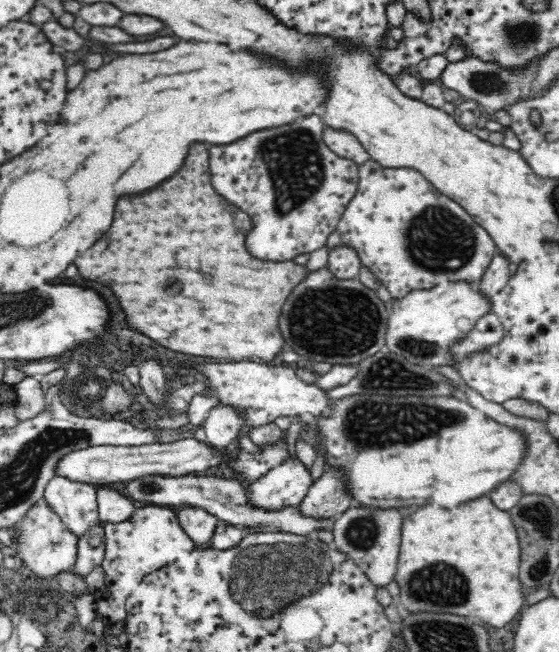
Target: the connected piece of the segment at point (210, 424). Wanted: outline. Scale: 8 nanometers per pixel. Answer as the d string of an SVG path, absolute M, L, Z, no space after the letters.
M212 407L206 413L204 420L205 442L215 452L225 450L237 442L244 425L245 423L232 407Z

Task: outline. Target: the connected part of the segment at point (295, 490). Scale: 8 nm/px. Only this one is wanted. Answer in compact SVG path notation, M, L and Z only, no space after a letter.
M288 457L282 466L269 470L264 476L248 486L247 501L250 507L264 511L279 511L283 508L296 507L298 502L305 498L312 484L310 471L306 470L298 459L293 462L292 458Z

